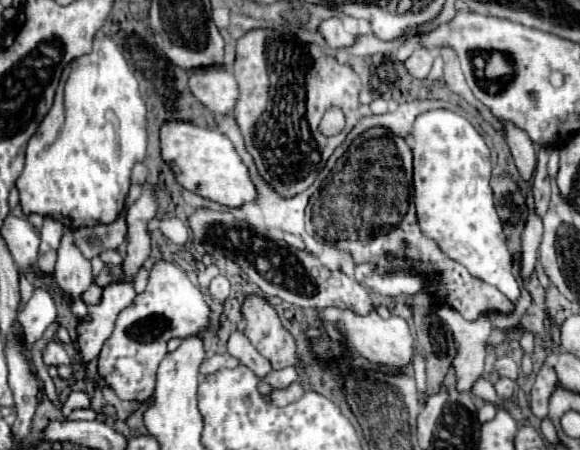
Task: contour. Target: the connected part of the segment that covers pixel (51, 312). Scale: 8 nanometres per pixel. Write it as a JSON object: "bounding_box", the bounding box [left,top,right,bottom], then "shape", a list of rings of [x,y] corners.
{"bounding_box":[17,289,57,349],"shape":[[[35,289],[29,303],[19,313],[17,321],[21,321],[21,329],[25,329],[25,349],[31,349],[35,341],[39,341],[45,329],[55,321],[57,307],[49,291]]]}

